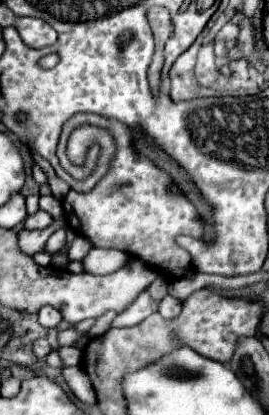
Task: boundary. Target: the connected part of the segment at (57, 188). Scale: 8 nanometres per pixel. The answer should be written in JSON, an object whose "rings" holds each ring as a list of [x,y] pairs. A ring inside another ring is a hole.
{"rings":[[[38,155],[33,156],[34,161],[43,169],[48,177],[52,195],[58,199],[63,198],[70,190],[68,184],[61,180],[54,172],[50,163]]]}

